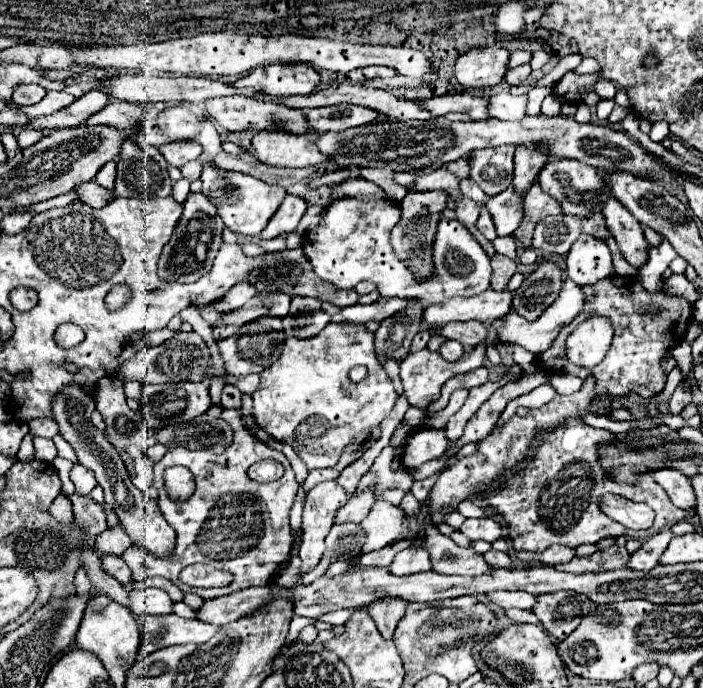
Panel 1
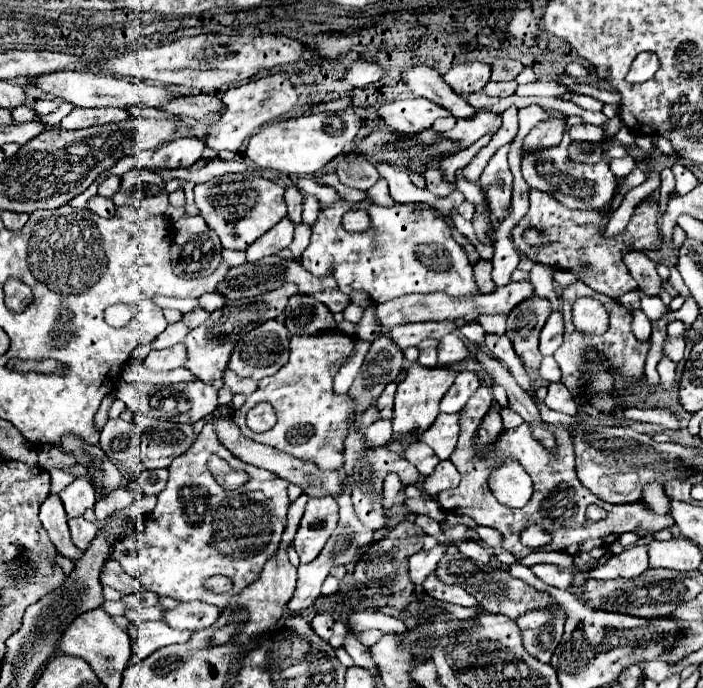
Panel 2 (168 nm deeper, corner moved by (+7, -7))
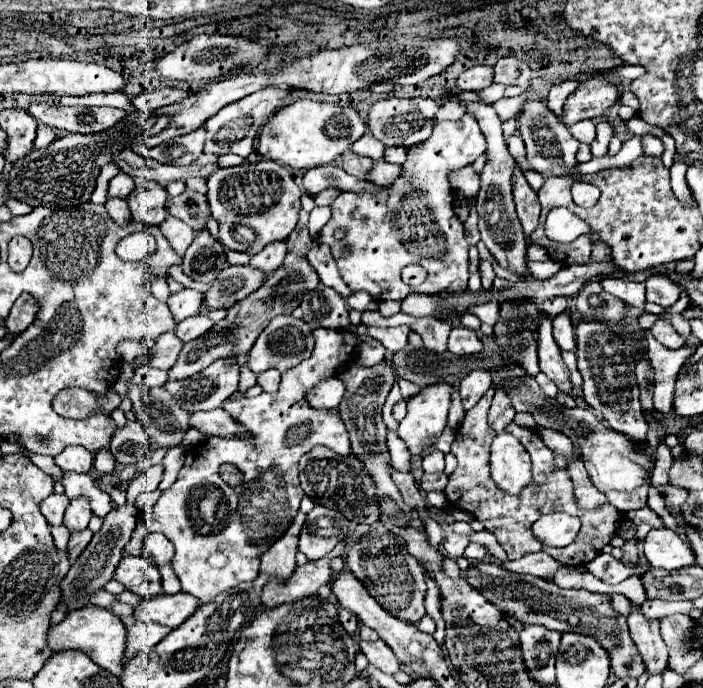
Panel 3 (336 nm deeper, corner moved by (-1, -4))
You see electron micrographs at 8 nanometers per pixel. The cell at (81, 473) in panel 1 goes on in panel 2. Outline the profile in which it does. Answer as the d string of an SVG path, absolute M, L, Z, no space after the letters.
M78 477L60 493L60 499L64 503L68 517L72 519L72 517L80 517L88 507L94 507L96 491L88 481L88 477Z

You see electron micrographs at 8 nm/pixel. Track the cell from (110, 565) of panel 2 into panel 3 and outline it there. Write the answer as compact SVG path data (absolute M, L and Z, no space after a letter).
M128 556L124 558L114 578L126 586L126 590L138 594L140 598L158 596L162 592L162 578L158 568L144 556Z

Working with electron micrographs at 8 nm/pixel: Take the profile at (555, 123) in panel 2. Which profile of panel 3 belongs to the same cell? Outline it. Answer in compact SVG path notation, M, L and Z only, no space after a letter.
M592 78L592 80L580 82L576 92L570 94L564 104L562 122L566 126L572 126L578 120L598 118L610 106L614 106L618 98L620 98L620 92L616 90L616 86L604 78Z

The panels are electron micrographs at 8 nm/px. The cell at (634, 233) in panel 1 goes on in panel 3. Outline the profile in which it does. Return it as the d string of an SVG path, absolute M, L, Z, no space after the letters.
M650 276L646 280L646 300L670 308L680 298L682 288L666 276Z

